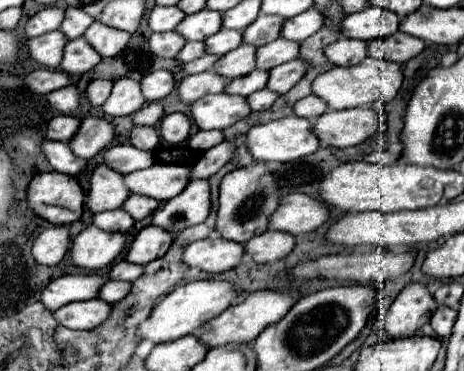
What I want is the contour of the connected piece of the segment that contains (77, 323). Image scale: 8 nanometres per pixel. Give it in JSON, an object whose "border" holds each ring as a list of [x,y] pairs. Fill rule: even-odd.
{"border":[[[92,299],[92,301],[78,301],[66,307],[60,307],[58,311],[54,311],[54,317],[64,327],[90,331],[92,327],[102,325],[110,317],[110,311],[112,311],[110,303],[102,299]]]}

